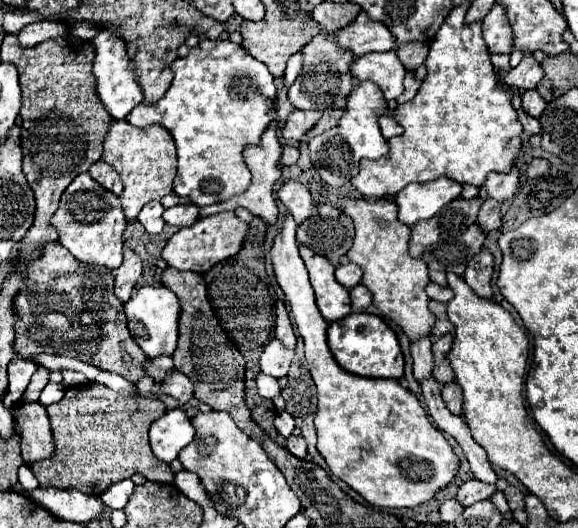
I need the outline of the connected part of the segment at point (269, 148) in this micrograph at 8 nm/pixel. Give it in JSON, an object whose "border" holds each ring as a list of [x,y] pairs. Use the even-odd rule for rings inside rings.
{"border":[[[271,124],[271,126],[265,130],[265,134],[263,134],[261,144],[259,144],[259,146],[249,146],[249,148],[245,148],[245,152],[243,152],[245,164],[247,164],[247,168],[249,168],[251,174],[253,174],[253,180],[251,180],[247,192],[245,192],[245,194],[239,194],[239,196],[233,196],[233,198],[229,198],[229,200],[223,202],[223,204],[213,204],[213,206],[201,208],[201,216],[209,216],[209,214],[215,214],[215,212],[221,212],[221,210],[235,210],[237,206],[243,206],[243,208],[247,208],[253,216],[263,218],[267,224],[275,224],[279,212],[277,212],[277,204],[275,204],[275,198],[273,198],[273,186],[275,186],[275,182],[281,178],[281,168],[279,168],[281,150],[283,150],[283,146],[281,146],[279,140],[277,140],[277,124]]]}

